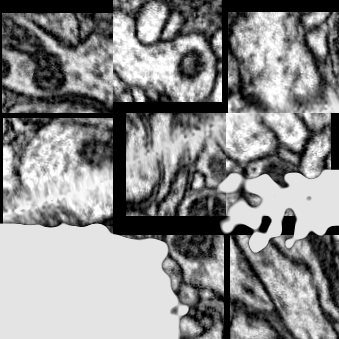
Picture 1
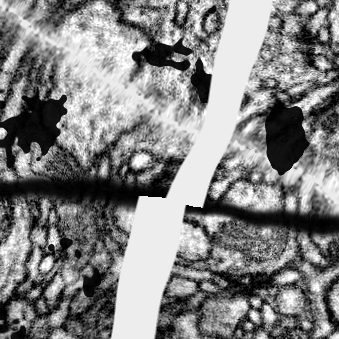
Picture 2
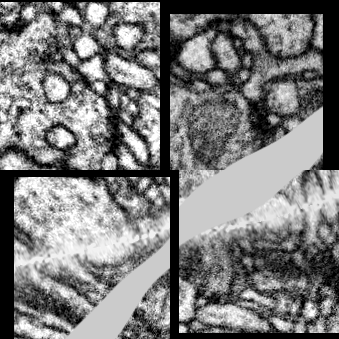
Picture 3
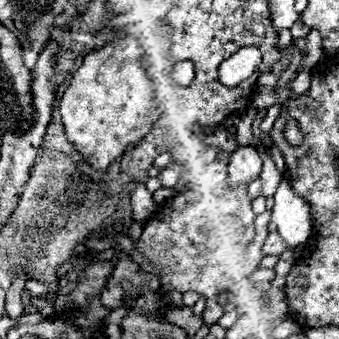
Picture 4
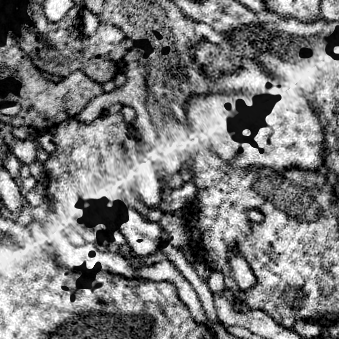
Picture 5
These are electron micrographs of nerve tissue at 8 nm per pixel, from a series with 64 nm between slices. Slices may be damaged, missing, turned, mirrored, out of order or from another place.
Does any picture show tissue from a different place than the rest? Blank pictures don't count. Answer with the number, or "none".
1

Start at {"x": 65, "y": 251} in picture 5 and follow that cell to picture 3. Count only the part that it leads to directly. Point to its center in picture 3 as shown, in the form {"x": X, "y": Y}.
{"x": 195, "y": 54}

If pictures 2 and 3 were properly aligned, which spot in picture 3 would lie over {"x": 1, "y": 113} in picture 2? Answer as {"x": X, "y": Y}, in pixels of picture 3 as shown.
{"x": 87, "y": 301}

